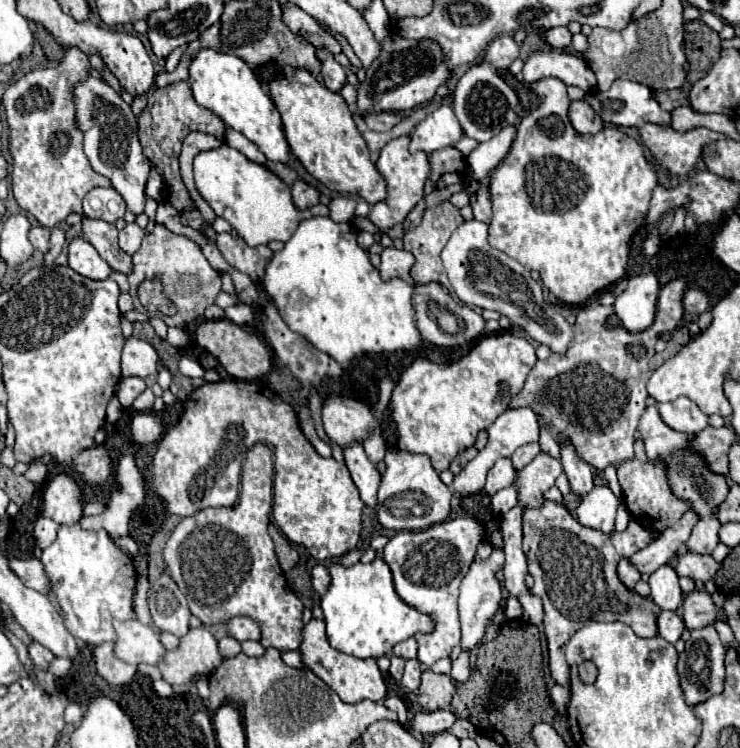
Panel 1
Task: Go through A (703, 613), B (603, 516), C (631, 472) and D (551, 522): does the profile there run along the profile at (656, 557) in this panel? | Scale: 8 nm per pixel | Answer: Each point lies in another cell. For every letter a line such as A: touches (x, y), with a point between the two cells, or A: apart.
A: apart
B: apart
C: touches (675, 523)
D: touches (643, 547)

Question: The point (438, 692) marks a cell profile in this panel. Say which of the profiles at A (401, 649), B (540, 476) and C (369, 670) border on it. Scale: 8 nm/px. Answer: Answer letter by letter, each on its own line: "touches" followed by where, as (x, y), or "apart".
A: apart
B: apart
C: apart

